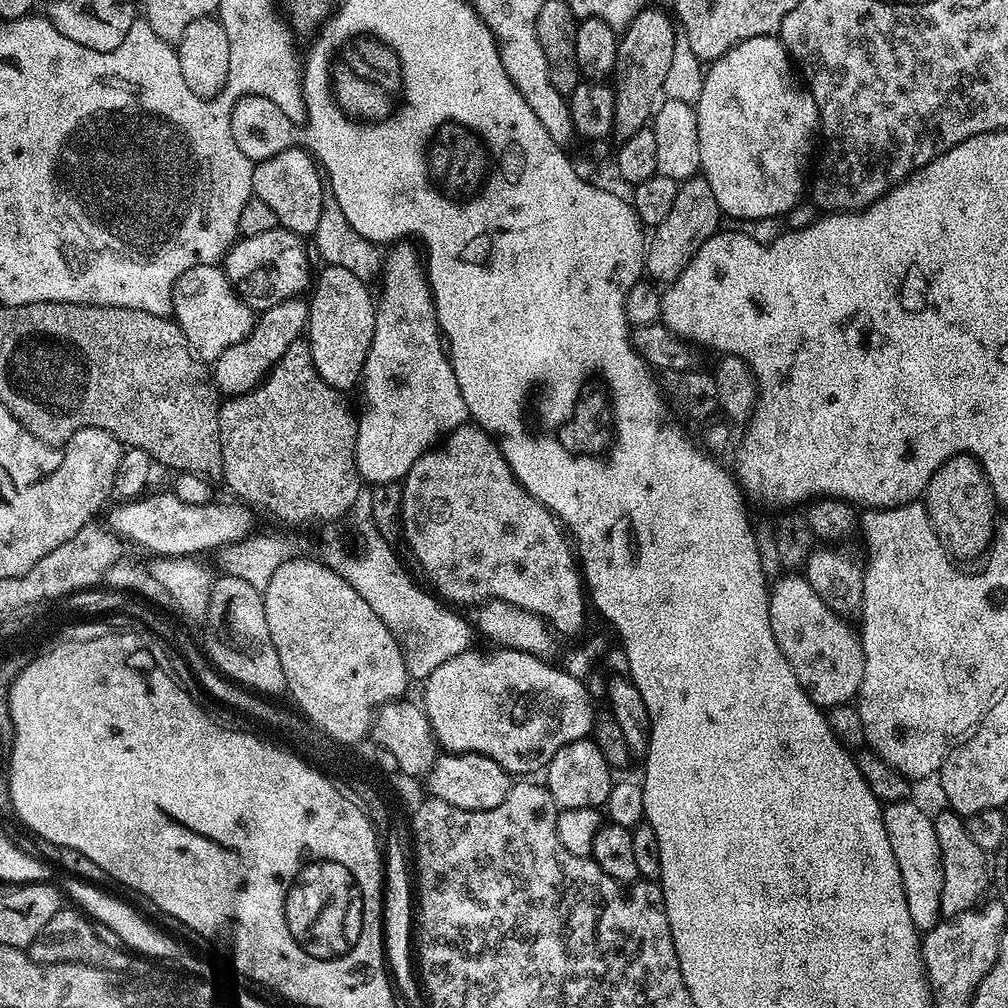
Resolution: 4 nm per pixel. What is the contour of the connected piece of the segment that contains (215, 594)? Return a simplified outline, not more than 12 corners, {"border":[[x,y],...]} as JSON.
{"border":[[221,575],[211,663],[268,698],[288,687],[261,589]]}

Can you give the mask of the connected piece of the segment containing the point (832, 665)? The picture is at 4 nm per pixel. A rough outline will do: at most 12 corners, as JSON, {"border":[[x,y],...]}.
{"border":[[800,574],[768,598],[770,630],[821,709],[855,701],[855,627]]}

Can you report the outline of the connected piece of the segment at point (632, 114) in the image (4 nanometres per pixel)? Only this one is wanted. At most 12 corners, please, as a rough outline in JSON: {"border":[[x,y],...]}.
{"border":[[643,8],[616,45],[614,122],[619,142],[638,134],[662,100],[656,28],[674,20]]}

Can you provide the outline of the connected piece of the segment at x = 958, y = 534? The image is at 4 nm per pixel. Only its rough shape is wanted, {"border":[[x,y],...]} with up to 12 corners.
{"border":[[971,453],[951,456],[924,505],[955,559],[991,547],[998,494]]}

